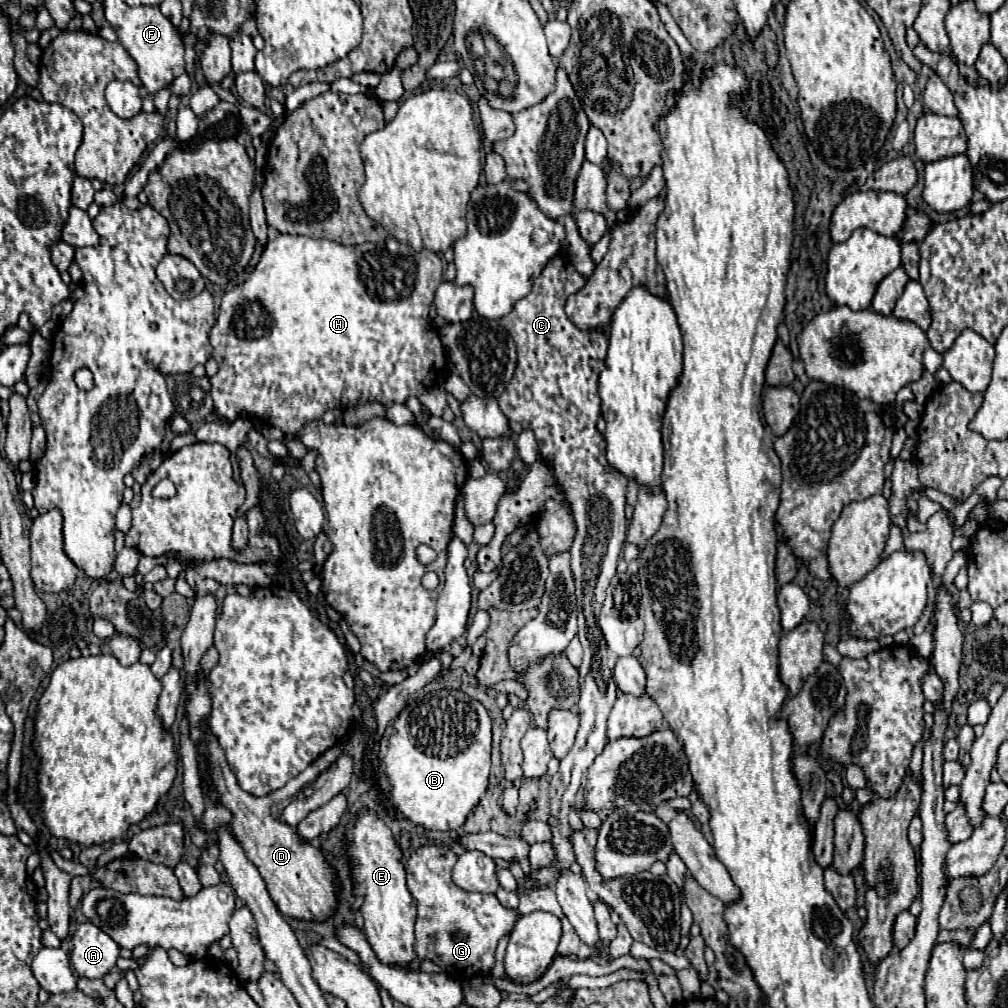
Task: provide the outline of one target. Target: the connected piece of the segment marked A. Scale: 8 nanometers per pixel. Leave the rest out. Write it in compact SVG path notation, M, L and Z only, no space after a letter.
M83 922L73 934L71 964L83 978L103 978L117 962L119 946L95 924Z

